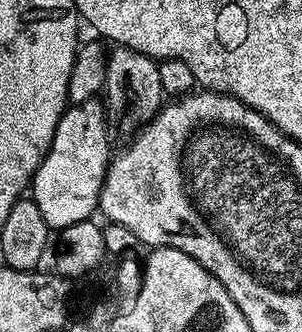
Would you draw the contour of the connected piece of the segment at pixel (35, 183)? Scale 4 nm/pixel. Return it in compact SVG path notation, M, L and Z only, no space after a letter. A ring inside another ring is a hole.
M97 99L66 108L65 114L59 119L59 127L55 127L55 139L51 139L51 147L43 163L39 163L35 171L31 182L31 199L39 207L50 230L60 231L71 227L71 223L90 220L98 212L101 204L101 188L111 160L109 133L105 130L104 108L106 109L106 106Z

